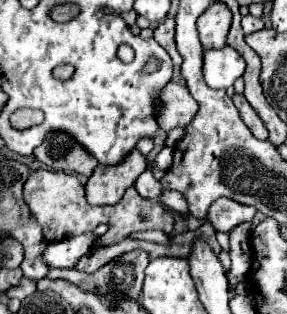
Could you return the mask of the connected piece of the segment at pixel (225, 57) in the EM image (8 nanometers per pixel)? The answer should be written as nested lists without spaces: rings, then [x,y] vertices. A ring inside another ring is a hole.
[[[230,45],[222,49],[206,49],[204,51],[204,81],[214,89],[228,89],[232,83],[244,73],[246,63],[238,51]]]

